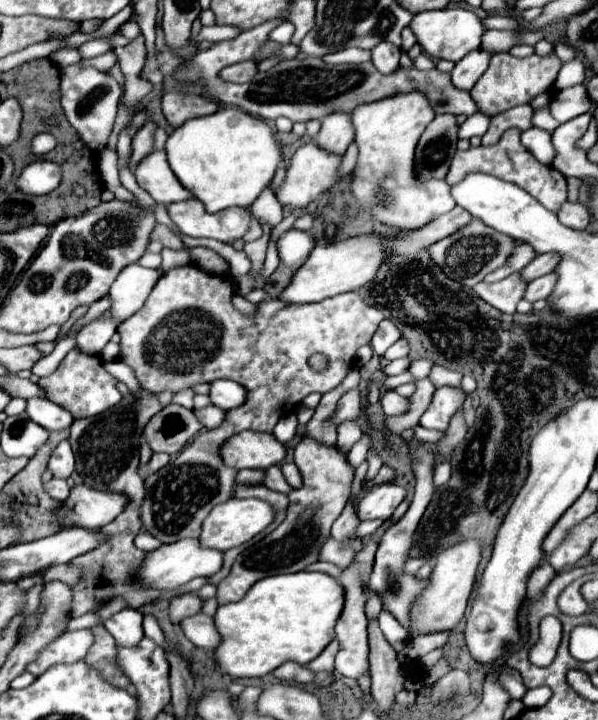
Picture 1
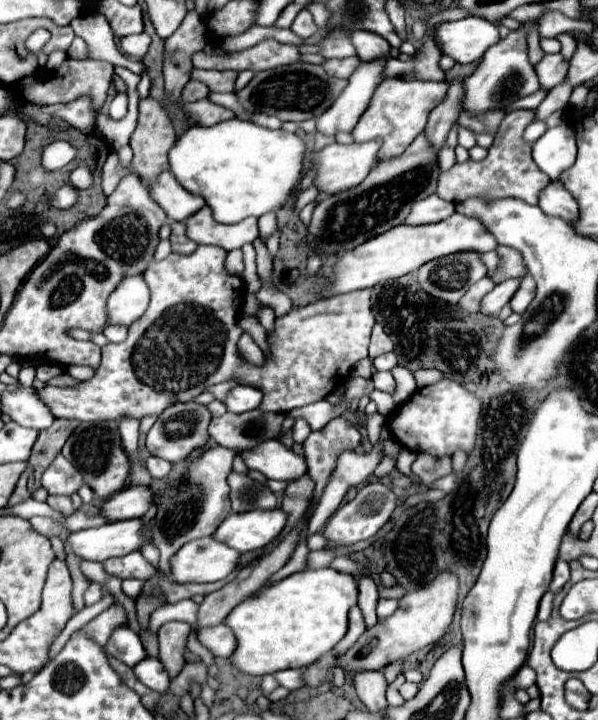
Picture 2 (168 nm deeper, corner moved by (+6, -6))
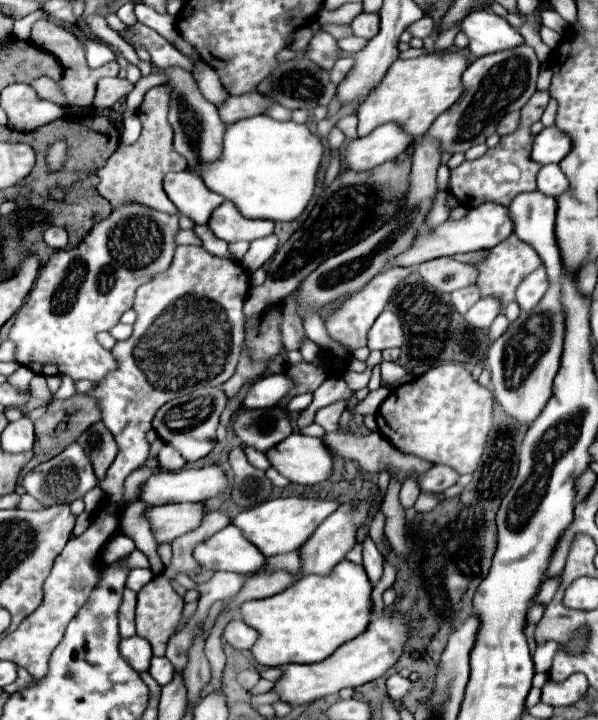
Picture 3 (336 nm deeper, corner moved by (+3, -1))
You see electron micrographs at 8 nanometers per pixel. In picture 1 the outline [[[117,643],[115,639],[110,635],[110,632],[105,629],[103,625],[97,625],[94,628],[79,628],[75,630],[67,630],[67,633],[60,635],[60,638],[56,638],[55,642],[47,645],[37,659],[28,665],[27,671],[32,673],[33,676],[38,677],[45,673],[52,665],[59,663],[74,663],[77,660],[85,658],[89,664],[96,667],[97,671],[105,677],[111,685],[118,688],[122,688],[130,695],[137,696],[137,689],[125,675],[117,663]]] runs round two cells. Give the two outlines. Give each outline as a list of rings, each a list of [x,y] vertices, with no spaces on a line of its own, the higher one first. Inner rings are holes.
[[[103,625],[93,628],[95,642],[90,646],[85,660],[96,667],[111,685],[122,688],[130,695],[137,696],[137,689],[117,663],[117,643]]]
[[[79,628],[67,630],[67,633],[56,638],[55,642],[47,645],[37,659],[28,665],[27,671],[38,677],[45,673],[52,665],[59,663],[74,663],[86,658],[90,646],[95,642],[93,628]]]

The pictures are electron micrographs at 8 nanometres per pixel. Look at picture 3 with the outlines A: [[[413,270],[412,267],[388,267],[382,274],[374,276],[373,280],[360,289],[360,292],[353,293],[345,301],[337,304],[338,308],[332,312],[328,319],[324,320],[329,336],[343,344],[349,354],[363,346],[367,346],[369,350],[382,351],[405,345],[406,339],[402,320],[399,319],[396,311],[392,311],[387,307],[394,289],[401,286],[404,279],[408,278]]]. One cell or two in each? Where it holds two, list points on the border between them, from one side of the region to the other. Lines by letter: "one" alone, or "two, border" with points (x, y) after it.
A: two, border (386, 307), (368, 329), (366, 345)

